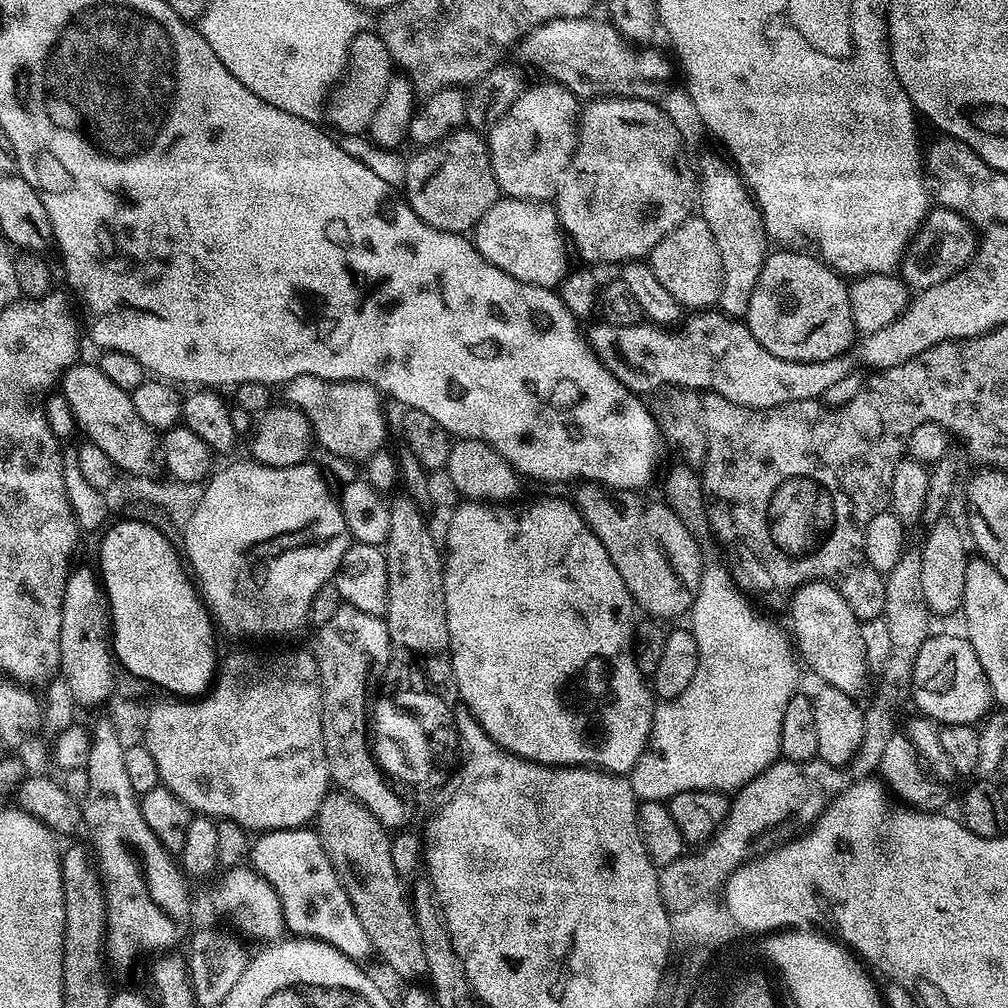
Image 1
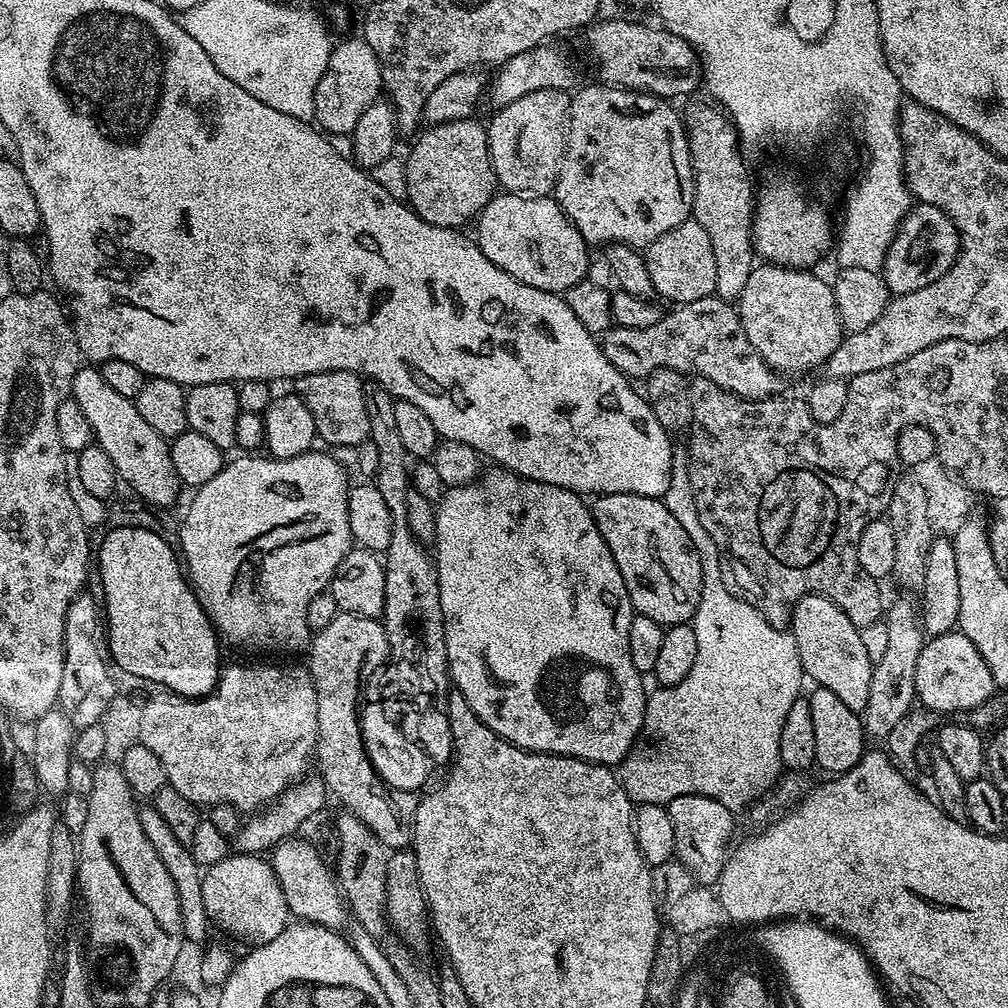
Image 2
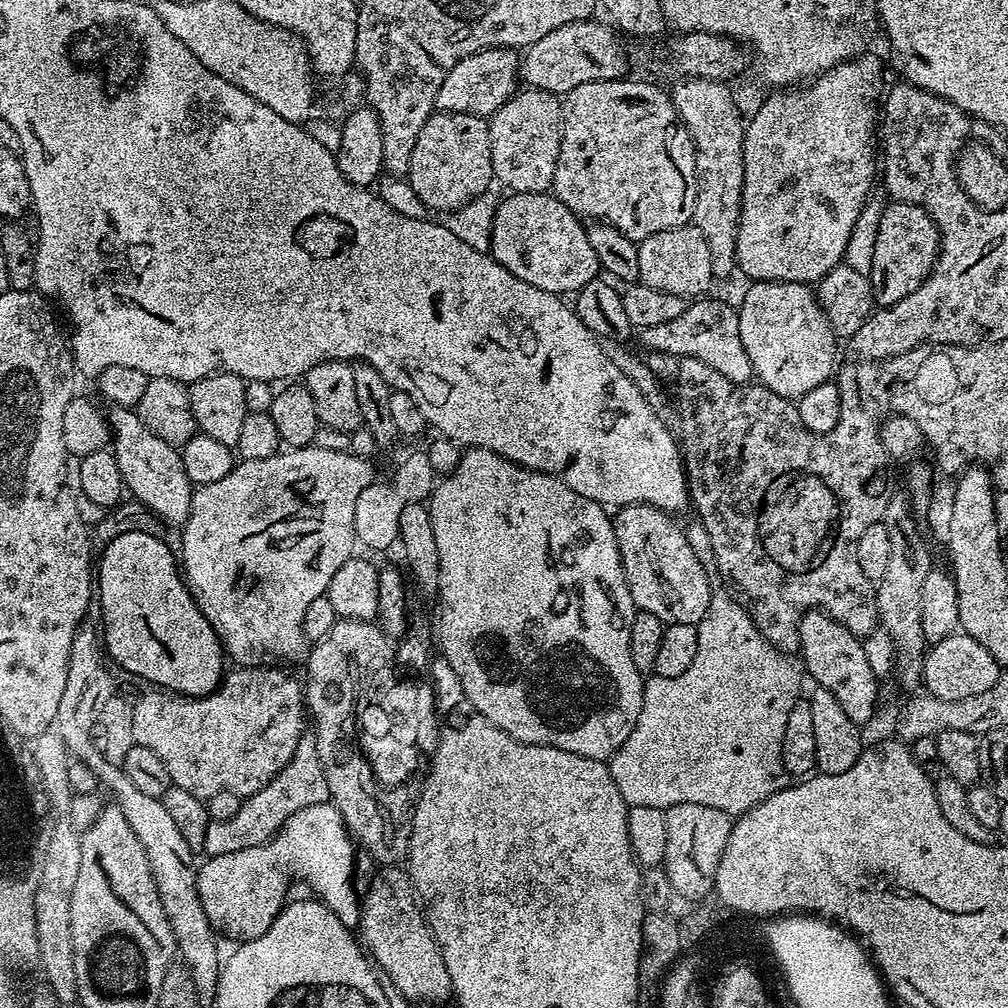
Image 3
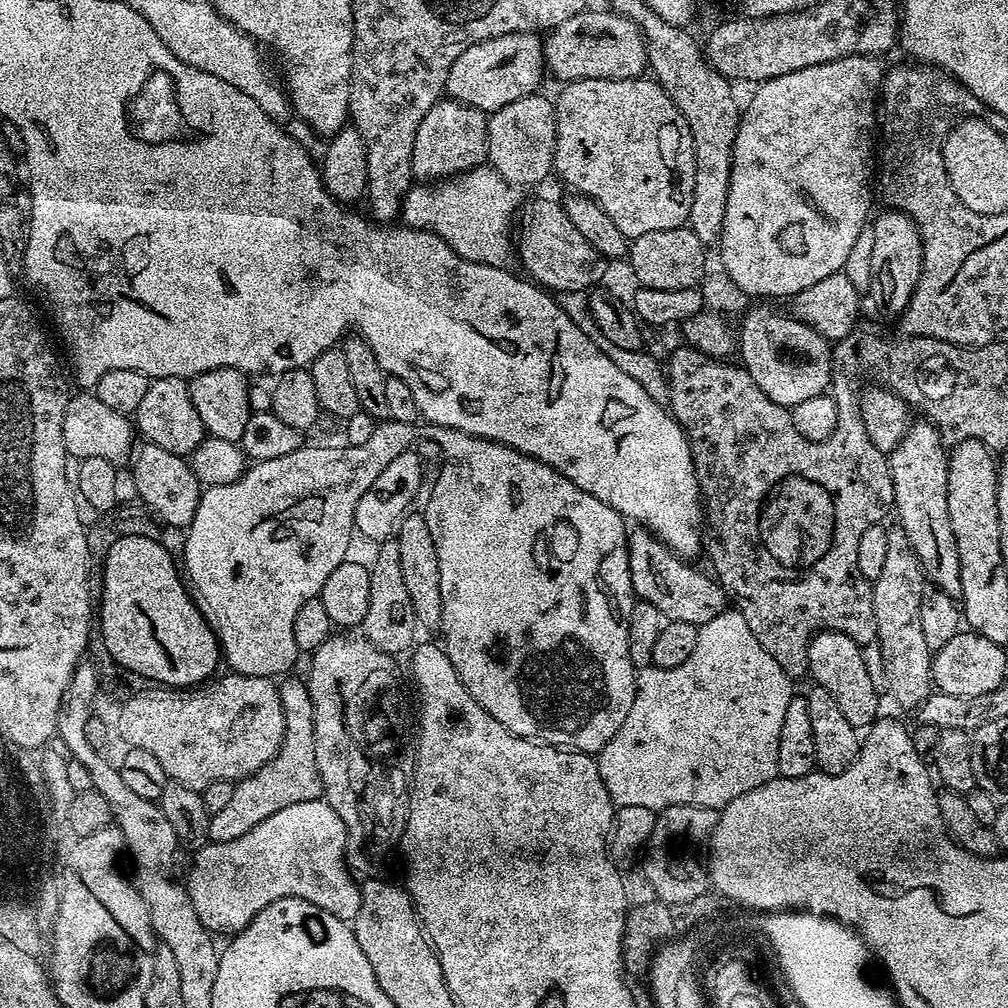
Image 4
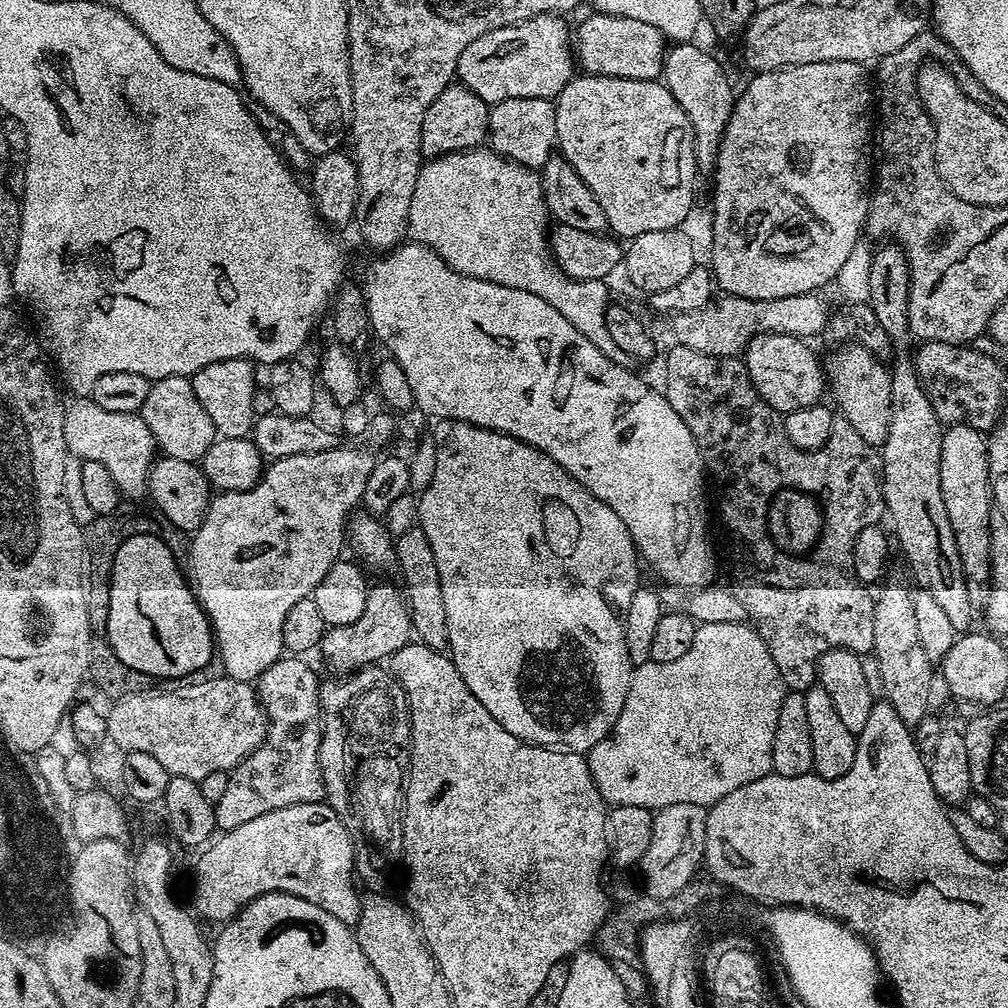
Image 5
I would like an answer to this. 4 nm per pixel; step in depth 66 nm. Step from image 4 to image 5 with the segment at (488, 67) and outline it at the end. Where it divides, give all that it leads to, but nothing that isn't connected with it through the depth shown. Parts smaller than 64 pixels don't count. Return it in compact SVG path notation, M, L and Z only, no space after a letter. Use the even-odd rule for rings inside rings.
M543 12L541 16L523 20L514 26L502 26L474 38L474 42L470 42L458 58L455 79L490 106L506 102L506 98L552 100L574 79L574 44L570 39L570 24L568 28L564 20L567 19L563 15Z

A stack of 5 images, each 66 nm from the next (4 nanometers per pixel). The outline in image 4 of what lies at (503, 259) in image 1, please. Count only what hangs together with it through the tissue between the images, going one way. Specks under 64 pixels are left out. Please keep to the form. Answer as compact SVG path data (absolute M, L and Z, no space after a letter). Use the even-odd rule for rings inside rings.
M536 200L533 204L523 205L518 216L518 260L519 256L521 266L529 272L525 273L535 283L545 290L553 290L558 294L562 292L587 293L595 289L599 285L596 283L603 278L604 267L606 267L604 256L598 254L598 250L594 250L594 246L590 246L590 242L586 242L586 237L574 226L574 222L566 218L563 203L556 201L555 204L552 200Z

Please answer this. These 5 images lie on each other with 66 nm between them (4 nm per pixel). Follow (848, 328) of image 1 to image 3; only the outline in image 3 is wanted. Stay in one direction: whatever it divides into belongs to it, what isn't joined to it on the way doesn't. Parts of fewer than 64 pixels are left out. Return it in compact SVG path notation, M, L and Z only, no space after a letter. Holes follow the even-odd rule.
M757 280L747 286L738 303L738 334L742 334L742 350L750 358L755 379L793 402L814 386L829 383L837 371L838 337L815 291L806 284L781 280Z

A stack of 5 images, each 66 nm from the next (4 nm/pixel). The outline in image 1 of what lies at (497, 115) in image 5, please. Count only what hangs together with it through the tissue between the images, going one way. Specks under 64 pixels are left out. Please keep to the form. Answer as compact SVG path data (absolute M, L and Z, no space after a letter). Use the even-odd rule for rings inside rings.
M543 82L525 87L524 92L502 114L498 123L487 133L488 153L494 170L494 178L501 193L514 200L538 200L548 202L555 197L558 182L576 149L578 131L578 97L569 88L555 82Z

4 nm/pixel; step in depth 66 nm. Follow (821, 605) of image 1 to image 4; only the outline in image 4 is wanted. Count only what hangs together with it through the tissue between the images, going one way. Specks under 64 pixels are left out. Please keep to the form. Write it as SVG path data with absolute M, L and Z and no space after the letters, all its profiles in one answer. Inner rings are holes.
M827 630L817 632L808 647L808 672L816 679L813 680L815 687L826 690L842 709L846 722L858 730L871 728L881 715L880 696L876 693L872 672L864 661L864 652L865 649L855 644L846 634Z

